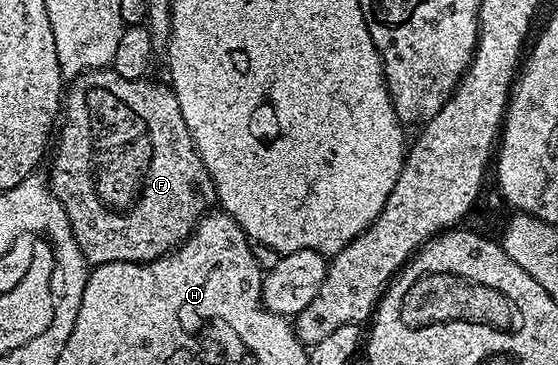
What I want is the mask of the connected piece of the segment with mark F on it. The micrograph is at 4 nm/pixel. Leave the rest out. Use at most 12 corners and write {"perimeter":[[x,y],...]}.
{"perimeter":[[70,79],[49,185],[92,267],[217,202],[170,85]]}

